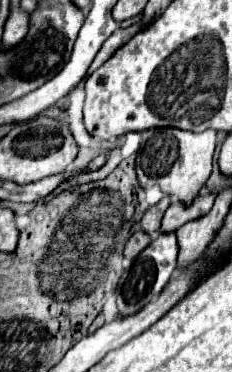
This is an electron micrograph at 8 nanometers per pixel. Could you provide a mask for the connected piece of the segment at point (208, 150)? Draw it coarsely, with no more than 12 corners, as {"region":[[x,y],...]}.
{"region":[[142,132],[142,188],[188,204],[212,172],[216,132]]}

